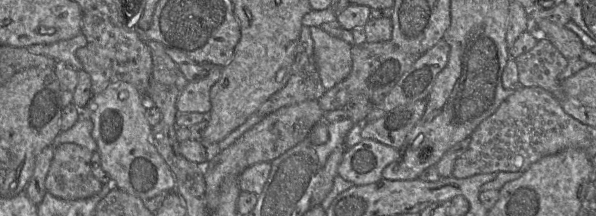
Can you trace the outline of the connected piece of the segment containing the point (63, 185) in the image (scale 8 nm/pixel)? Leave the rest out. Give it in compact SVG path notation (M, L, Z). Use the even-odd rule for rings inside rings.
M75 143L55 146L45 180L47 192L63 200L79 200L99 194L103 184L92 174L92 152Z

